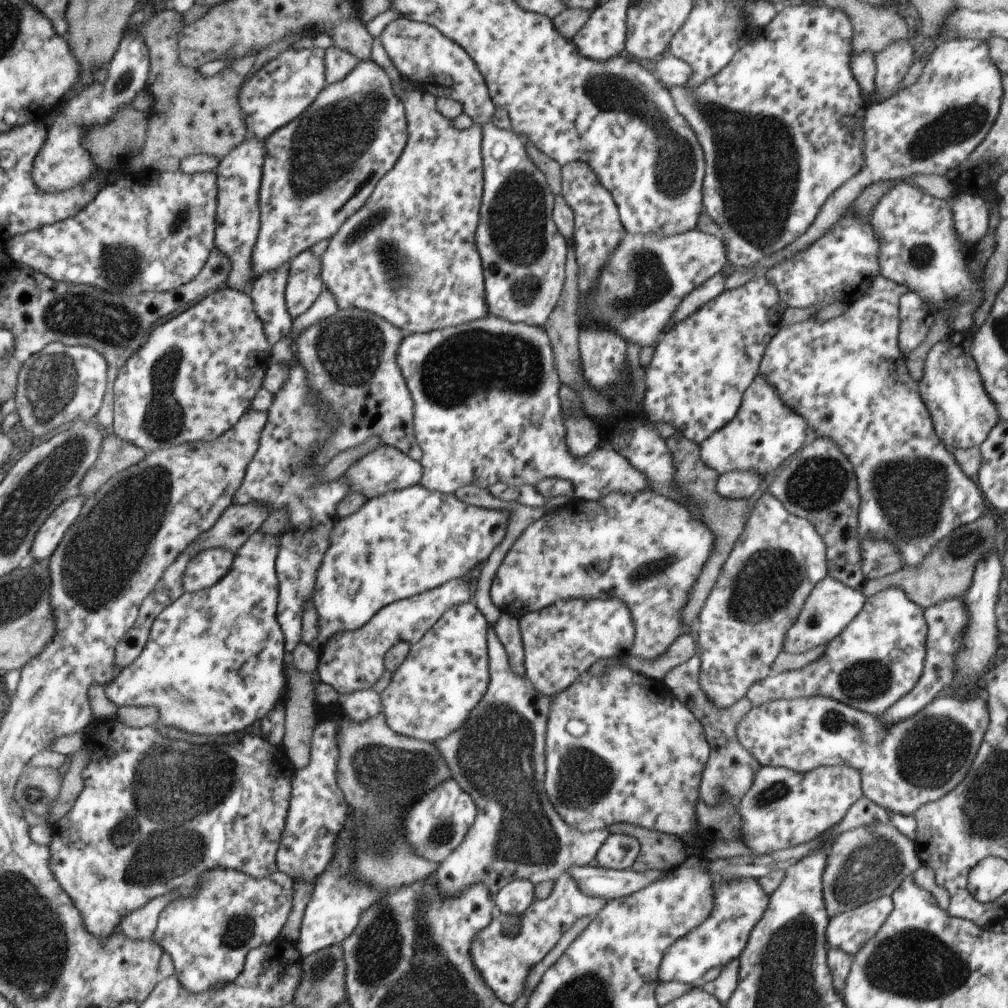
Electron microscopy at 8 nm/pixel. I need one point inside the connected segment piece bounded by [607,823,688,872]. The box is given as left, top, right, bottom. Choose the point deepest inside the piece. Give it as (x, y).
(659, 851)

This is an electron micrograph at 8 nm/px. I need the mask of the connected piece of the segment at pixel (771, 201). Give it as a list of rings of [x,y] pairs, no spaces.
[[[809,4],[785,5],[760,30],[760,34],[757,34],[754,40],[749,40],[734,53],[731,61],[720,72],[703,80],[693,91],[686,85],[668,88],[676,110],[692,127],[705,152],[703,210],[721,228],[727,260],[730,260],[734,266],[742,266],[742,268],[756,264],[764,256],[774,256],[802,236],[814,222],[826,199],[861,169],[864,146],[863,124],[868,107],[866,101],[861,98],[859,84],[850,70],[853,32],[850,19],[842,11]]]

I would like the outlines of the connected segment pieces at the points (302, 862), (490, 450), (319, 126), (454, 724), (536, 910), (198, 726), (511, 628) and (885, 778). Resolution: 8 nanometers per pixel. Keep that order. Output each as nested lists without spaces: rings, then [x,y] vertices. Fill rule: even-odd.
[[[339,712],[332,720],[319,722],[313,730],[311,759],[303,769],[295,770],[285,827],[279,849],[275,856],[277,870],[287,874],[293,881],[312,880],[331,861],[333,844],[343,827],[348,806],[343,792],[336,782],[339,748],[335,736],[339,729]]]
[[[486,315],[484,318],[463,324],[456,328],[446,327],[429,333],[405,334],[397,348],[396,362],[399,372],[402,373],[407,387],[411,392],[414,407],[414,432],[416,442],[422,451],[420,463],[423,468],[422,478],[419,485],[429,491],[438,491],[445,495],[452,495],[460,487],[476,485],[483,489],[489,489],[493,484],[504,483],[509,487],[522,487],[524,485],[535,485],[541,480],[556,477],[569,480],[573,484],[574,498],[580,501],[597,501],[610,493],[621,495],[636,495],[642,491],[649,490],[647,476],[634,468],[627,458],[614,450],[596,448],[583,457],[573,457],[567,449],[565,439],[565,421],[559,390],[561,380],[555,369],[554,353],[549,341],[549,336],[543,327],[527,325],[524,323],[511,323],[496,315]]]
[[[368,59],[359,63],[342,79],[334,84],[326,85],[316,100],[303,112],[291,120],[286,126],[275,130],[265,140],[265,157],[262,165],[261,185],[259,188],[259,217],[260,226],[257,241],[252,253],[253,273],[255,278],[265,272],[274,270],[280,265],[288,267],[291,260],[302,251],[309,250],[313,244],[324,239],[329,239],[340,228],[344,221],[352,216],[353,212],[359,210],[364,201],[370,196],[378,181],[394,168],[396,161],[402,154],[407,143],[407,120],[404,103],[399,99],[397,92],[393,89],[388,74],[374,60]]]
[[[468,601],[446,610],[436,624],[411,645],[408,656],[393,672],[390,684],[379,692],[386,724],[396,734],[433,744],[466,722],[469,712],[479,703],[489,683],[488,625],[480,609]]]
[[[568,872],[562,873],[554,883],[546,898],[535,898],[522,914],[509,915],[496,911],[490,924],[473,936],[469,955],[474,967],[502,1003],[512,1005],[516,1002],[524,992],[530,969],[558,944],[562,934],[570,930],[578,918],[595,917],[608,901],[602,897],[586,896]]]
[[[256,531],[251,537],[242,543],[242,546],[235,552],[235,560],[230,570],[214,586],[205,588],[202,591],[185,592],[178,600],[175,600],[170,607],[166,607],[152,623],[147,643],[142,652],[131,662],[130,665],[118,670],[114,679],[111,679],[105,687],[105,695],[110,703],[117,707],[145,707],[153,706],[159,710],[159,720],[165,725],[176,726],[180,730],[186,730],[190,734],[234,734],[234,732],[245,732],[256,720],[261,720],[276,706],[276,701],[282,692],[286,692],[284,678],[282,675],[283,659],[286,650],[282,629],[277,621],[277,600],[279,597],[279,582],[275,571],[275,560],[279,551],[280,536],[271,535]]]
[[[500,613],[494,627],[495,633],[507,652],[510,668],[516,673],[516,676],[526,677],[519,618],[508,613]]]
[[[985,690],[965,697],[940,693],[919,713],[891,724],[888,728],[883,725],[880,717],[855,709],[839,700],[817,696],[782,699],[759,707],[753,706],[738,723],[737,737],[740,744],[761,765],[784,767],[801,773],[835,764],[852,767],[861,776],[864,797],[888,812],[910,816],[922,805],[946,796],[964,780],[988,727],[989,710]]]

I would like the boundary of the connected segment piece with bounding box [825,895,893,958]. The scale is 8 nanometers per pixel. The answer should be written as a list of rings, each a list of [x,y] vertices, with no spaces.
[[[884,895],[855,909],[836,914],[829,919],[825,930],[828,946],[841,948],[852,958],[860,945],[878,932],[892,909],[892,899]]]

